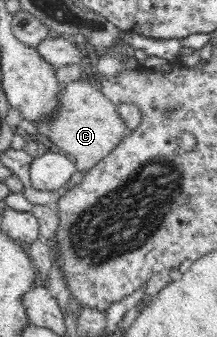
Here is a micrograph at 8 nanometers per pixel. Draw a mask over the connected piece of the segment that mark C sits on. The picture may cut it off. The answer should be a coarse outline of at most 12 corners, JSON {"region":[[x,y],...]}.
{"region":[[90,82],[63,85],[37,126],[84,174],[127,143],[118,105]]}

